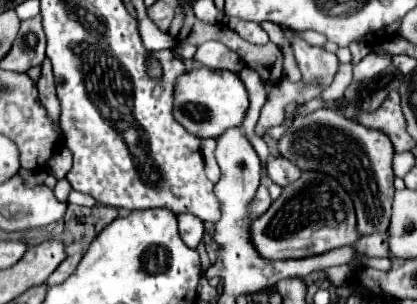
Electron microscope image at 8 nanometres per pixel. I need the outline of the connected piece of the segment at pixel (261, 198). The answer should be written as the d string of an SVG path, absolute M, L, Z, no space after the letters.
M260 186L258 188L258 192L256 192L256 198L252 200L252 206L250 206L250 210L248 210L248 216L252 218L252 220L256 220L256 218L260 218L268 208L270 208L270 204L272 204L272 200L270 200L270 194L268 194L268 186Z

